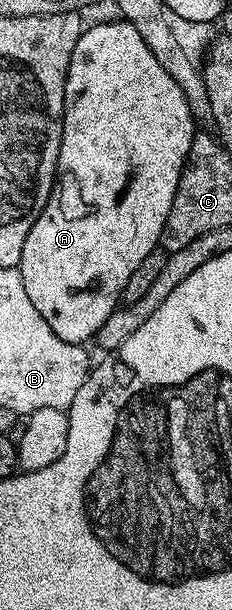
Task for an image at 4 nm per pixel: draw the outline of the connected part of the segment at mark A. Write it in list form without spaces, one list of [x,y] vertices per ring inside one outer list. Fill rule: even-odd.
[[[115,18],[103,24],[94,24],[83,31],[76,42],[76,50],[72,50],[72,62],[66,75],[64,90],[64,111],[62,111],[62,141],[58,155],[58,171],[51,192],[40,218],[28,230],[24,238],[24,254],[22,255],[22,277],[24,290],[28,290],[28,298],[32,298],[32,306],[44,314],[44,322],[52,326],[52,334],[69,344],[85,345],[86,340],[93,341],[97,337],[100,326],[108,322],[114,309],[119,307],[124,286],[128,286],[128,278],[136,271],[136,266],[148,258],[153,248],[159,247],[158,239],[164,230],[164,222],[168,218],[168,210],[172,210],[172,198],[176,198],[176,186],[180,182],[180,174],[186,165],[188,150],[192,146],[192,138],[196,131],[196,121],[188,106],[188,98],[184,98],[184,90],[176,86],[176,78],[156,62],[156,54],[148,50],[148,42],[140,38],[140,30],[129,24],[127,20]]]

